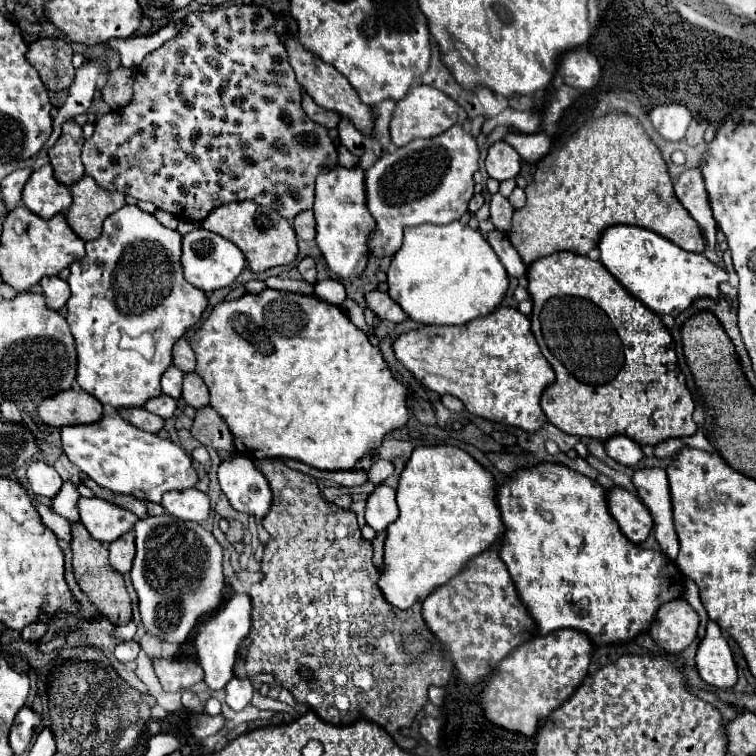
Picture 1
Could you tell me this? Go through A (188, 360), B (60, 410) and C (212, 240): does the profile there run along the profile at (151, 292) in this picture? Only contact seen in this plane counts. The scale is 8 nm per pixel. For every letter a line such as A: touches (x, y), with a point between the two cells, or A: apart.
A: touches (173, 346)
B: touches (95, 397)
C: touches (184, 275)

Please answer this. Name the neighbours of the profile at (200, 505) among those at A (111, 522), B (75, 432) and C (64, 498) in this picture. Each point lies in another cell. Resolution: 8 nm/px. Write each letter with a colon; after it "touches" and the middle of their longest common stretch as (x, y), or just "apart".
A: apart
B: touches (173, 490)
C: apart

